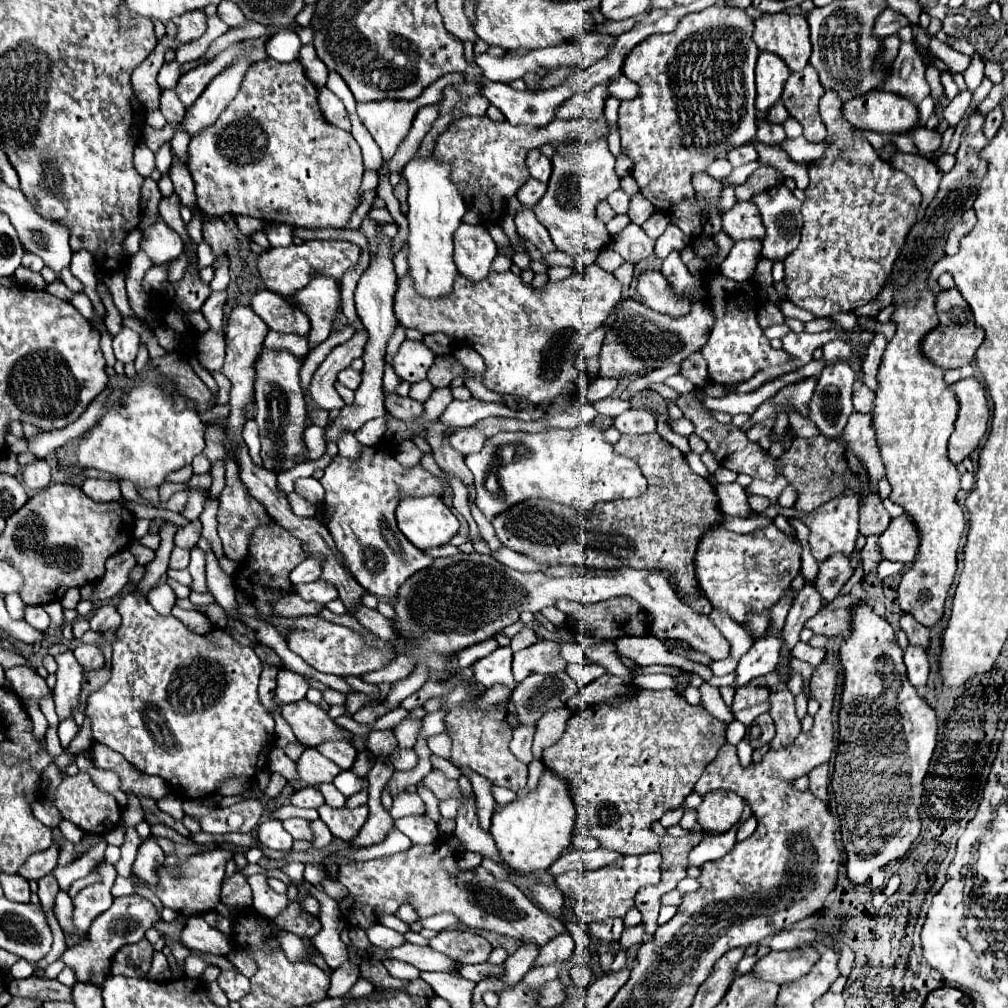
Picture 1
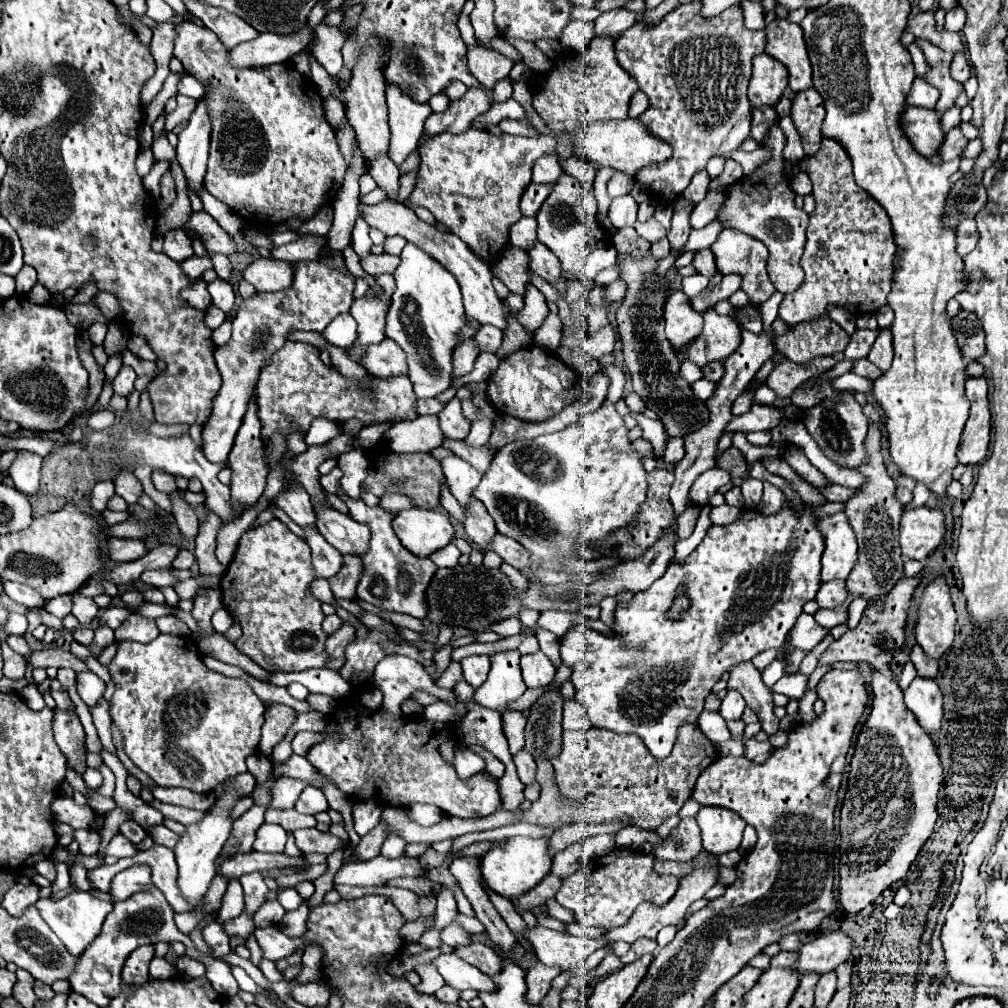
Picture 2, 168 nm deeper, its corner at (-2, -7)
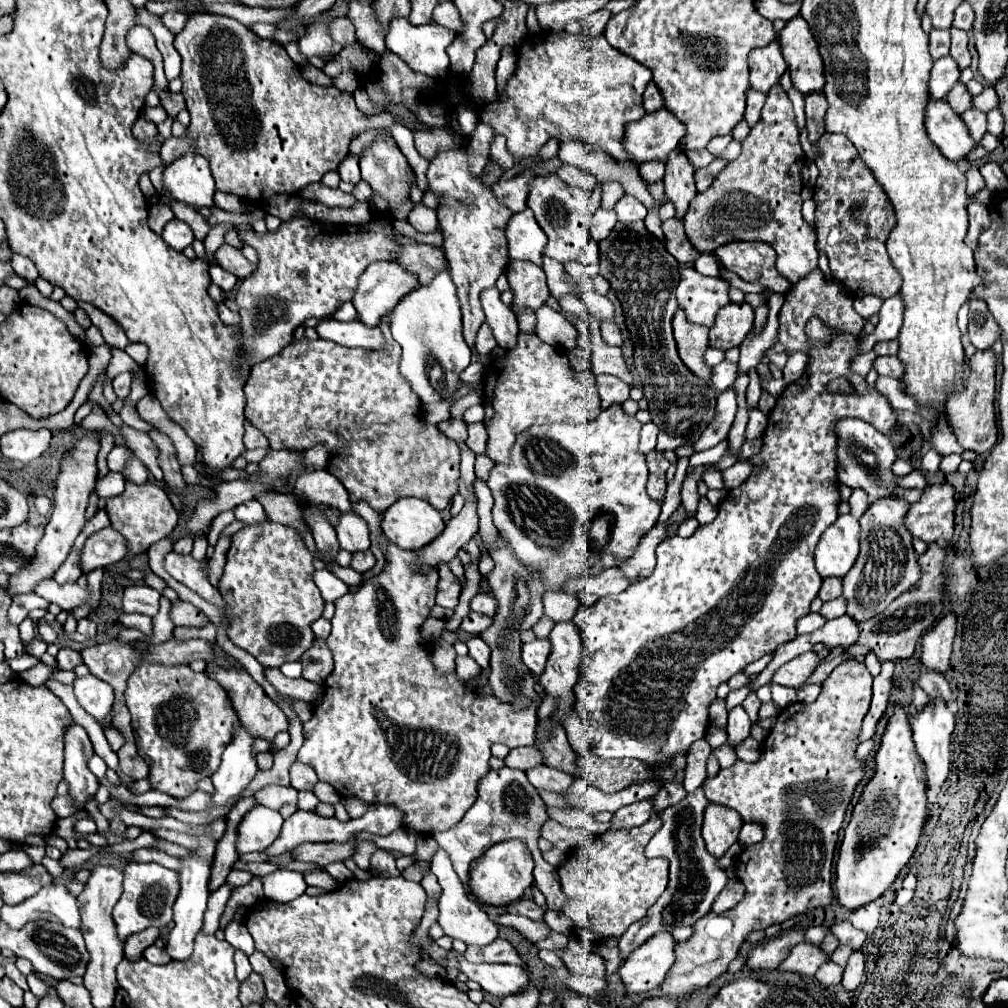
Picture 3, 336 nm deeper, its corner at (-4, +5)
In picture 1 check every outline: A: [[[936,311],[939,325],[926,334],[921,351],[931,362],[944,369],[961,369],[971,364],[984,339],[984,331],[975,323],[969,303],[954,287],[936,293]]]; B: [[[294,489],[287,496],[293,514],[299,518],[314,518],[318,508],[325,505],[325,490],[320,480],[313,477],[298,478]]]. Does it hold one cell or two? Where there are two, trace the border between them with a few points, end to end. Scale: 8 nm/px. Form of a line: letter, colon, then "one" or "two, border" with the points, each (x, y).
A: one
B: two, border (294, 491), (306, 499), (318, 507)

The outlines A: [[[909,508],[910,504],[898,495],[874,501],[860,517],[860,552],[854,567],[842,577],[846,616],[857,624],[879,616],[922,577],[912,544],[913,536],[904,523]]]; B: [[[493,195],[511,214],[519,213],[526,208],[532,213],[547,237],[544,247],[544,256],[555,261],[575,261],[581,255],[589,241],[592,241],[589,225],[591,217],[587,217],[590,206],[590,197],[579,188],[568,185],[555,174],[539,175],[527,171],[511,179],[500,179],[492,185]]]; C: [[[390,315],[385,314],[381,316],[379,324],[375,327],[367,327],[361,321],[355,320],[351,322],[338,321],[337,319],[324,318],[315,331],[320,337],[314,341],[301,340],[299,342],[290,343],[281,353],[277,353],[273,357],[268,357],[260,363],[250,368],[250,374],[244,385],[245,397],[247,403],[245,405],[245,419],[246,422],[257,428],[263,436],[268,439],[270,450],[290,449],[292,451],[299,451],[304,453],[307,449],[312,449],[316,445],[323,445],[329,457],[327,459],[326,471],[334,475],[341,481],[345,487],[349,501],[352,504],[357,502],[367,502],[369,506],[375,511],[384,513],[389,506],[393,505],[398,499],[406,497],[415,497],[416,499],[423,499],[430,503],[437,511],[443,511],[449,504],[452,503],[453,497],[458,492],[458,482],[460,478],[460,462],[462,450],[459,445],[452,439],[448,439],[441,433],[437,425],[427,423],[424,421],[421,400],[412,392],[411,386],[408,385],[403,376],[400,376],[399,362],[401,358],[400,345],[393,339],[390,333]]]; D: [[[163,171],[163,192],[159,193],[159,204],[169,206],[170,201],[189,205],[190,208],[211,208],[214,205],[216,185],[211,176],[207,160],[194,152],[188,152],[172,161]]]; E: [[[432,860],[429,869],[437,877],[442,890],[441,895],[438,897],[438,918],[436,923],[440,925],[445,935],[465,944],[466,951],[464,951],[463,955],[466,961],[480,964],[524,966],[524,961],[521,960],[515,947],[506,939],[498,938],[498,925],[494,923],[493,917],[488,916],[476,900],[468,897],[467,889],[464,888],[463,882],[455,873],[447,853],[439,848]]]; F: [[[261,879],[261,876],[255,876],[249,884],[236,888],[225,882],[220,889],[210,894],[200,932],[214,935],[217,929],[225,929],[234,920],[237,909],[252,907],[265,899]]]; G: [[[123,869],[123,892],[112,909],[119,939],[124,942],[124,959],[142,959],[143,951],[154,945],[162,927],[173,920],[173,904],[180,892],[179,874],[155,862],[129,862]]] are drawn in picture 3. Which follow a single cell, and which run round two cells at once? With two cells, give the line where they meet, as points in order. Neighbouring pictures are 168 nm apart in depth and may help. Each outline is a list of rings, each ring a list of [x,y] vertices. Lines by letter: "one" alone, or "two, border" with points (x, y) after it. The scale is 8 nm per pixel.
A: one
B: two, border (536, 173), (527, 182), (526, 207)
C: two, border (376, 325), (384, 341), (381, 349), (346, 347), (319, 338)
D: one
E: two, border (497, 938), (485, 946), (476, 946), (474, 944), (466, 946)
F: two, border (234, 888), (218, 919), (220, 927)
G: two, border (158, 929), (147, 926), (130, 934), (124, 942)

